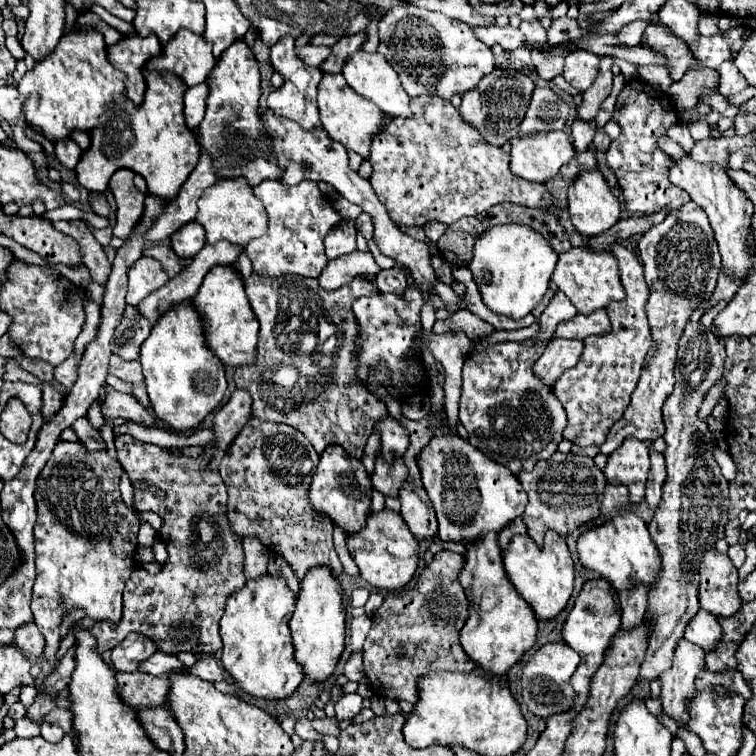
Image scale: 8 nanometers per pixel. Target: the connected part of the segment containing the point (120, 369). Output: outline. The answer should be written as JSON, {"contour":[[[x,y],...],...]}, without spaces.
{"contour":[[[116,355],[110,357],[110,373],[128,381],[128,383],[142,383],[142,367],[138,361],[124,361],[124,359],[116,359]]]}

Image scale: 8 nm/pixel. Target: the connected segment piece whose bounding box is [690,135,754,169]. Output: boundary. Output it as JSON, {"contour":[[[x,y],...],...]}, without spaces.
{"contour":[[[748,135],[748,137],[708,137],[704,141],[698,141],[692,151],[690,151],[690,157],[694,161],[700,161],[700,163],[716,163],[720,165],[722,169],[726,169],[726,163],[728,163],[728,157],[730,153],[742,149],[742,147],[750,147],[754,141],[754,135]]]}

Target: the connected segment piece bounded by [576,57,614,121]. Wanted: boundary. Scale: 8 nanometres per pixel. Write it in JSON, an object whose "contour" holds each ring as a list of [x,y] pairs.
{"contour":[[[602,57],[600,59],[600,73],[594,81],[594,85],[584,91],[582,95],[582,103],[576,107],[576,115],[578,119],[582,121],[590,121],[596,117],[600,105],[610,97],[610,91],[612,91],[612,59],[610,57]]]}

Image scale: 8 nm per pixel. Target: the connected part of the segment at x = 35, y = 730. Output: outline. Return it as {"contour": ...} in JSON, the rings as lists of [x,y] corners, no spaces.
{"contour":[[[26,718],[14,720],[14,731],[17,737],[32,738],[40,735],[38,725],[28,721]]]}

